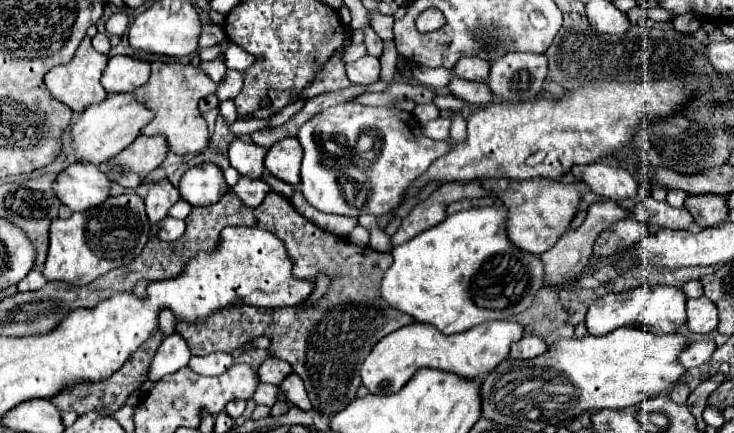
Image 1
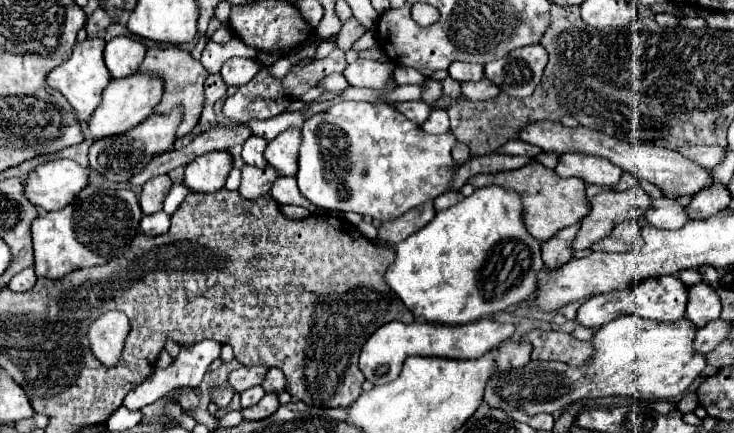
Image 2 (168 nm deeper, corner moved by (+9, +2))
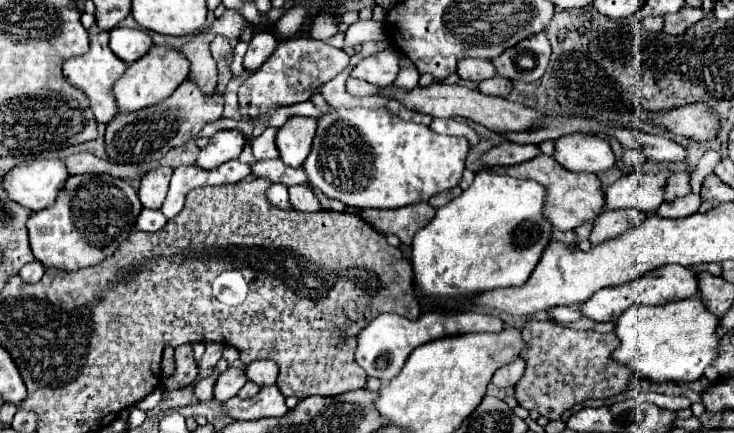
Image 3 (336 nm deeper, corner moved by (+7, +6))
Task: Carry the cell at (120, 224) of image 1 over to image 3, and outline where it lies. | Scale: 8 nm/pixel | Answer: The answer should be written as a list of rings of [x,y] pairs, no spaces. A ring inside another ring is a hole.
[[[78,174],[66,180],[54,206],[34,212],[28,218],[28,234],[32,254],[44,266],[56,266],[60,270],[80,270],[96,266],[104,258],[112,256],[120,242],[134,230],[136,218],[142,210],[134,188],[110,174]]]

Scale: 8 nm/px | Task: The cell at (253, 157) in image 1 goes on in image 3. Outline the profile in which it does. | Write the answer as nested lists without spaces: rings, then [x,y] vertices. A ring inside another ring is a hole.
[[[266,128],[264,134],[256,140],[252,140],[252,152],[256,160],[266,160],[266,158],[278,158],[278,148],[276,148],[276,132],[278,128]]]

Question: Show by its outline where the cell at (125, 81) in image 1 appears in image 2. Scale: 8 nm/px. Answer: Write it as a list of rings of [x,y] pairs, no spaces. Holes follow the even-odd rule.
[[[128,36],[112,38],[104,50],[104,62],[112,78],[126,78],[126,76],[136,74],[144,56],[146,56],[144,44]]]

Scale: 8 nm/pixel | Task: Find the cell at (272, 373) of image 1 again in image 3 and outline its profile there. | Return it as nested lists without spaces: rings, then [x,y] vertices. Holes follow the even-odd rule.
[[[228,368],[222,372],[214,382],[214,398],[216,400],[228,400],[238,394],[238,390],[248,382],[242,368]]]

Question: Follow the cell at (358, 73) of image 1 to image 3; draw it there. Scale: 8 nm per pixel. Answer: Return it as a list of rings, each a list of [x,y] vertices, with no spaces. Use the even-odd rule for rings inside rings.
[[[388,48],[388,50],[382,50],[374,56],[368,56],[364,60],[360,60],[354,70],[352,70],[352,78],[358,78],[358,80],[366,80],[370,84],[376,84],[376,86],[390,86],[396,76],[398,76],[398,50],[394,48]]]

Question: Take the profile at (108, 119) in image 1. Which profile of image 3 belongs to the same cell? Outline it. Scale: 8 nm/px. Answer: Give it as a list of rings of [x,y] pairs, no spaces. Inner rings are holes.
[[[152,46],[138,62],[130,64],[126,74],[114,84],[118,110],[122,114],[136,112],[156,102],[162,102],[178,88],[178,84],[182,84],[188,78],[188,72],[190,72],[190,62],[180,50],[168,46]]]

